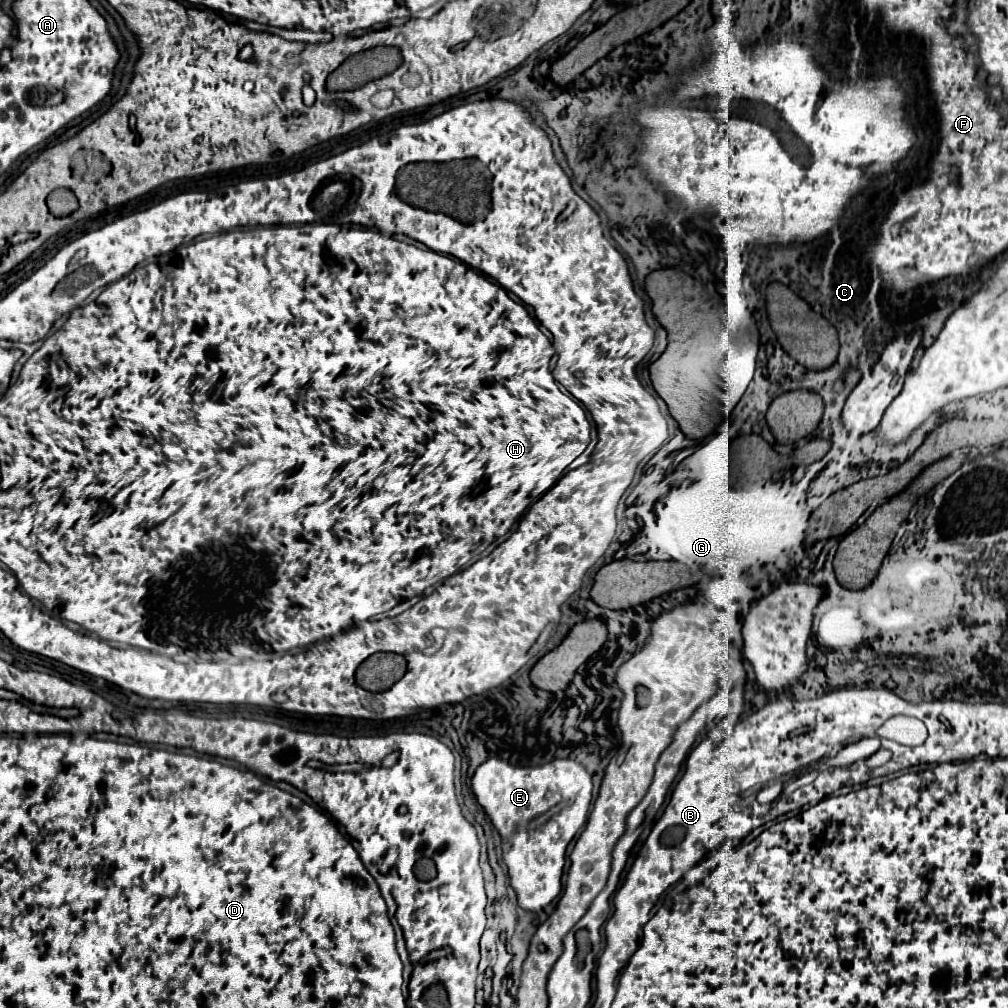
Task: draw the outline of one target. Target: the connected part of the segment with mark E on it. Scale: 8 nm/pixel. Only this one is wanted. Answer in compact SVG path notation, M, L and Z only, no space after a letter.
M492 757L476 769L476 773L472 777L472 791L476 795L476 801L482 805L482 809L486 811L492 825L498 829L498 833L502 837L502 859L508 867L510 885L516 891L518 905L522 905L528 911L542 911L552 899L556 899L560 895L562 869L566 863L566 847L574 839L574 835L584 827L584 823L588 819L593 799L593 782L590 773L574 759L554 759L546 765L525 765L524 767L523 765L510 765L508 761Z

